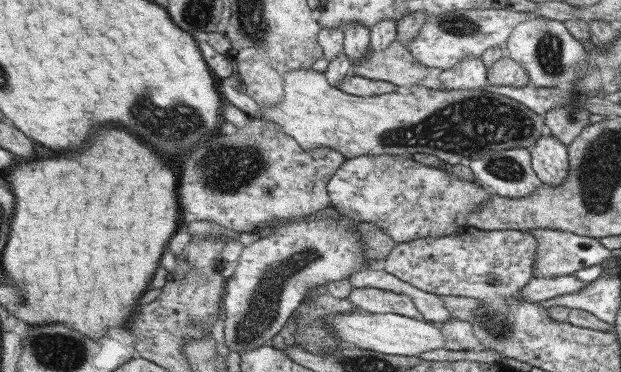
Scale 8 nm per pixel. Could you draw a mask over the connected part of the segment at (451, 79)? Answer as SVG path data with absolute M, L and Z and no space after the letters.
M466 56L452 68L442 70L440 82L444 90L480 90L486 80L486 66L476 56Z

